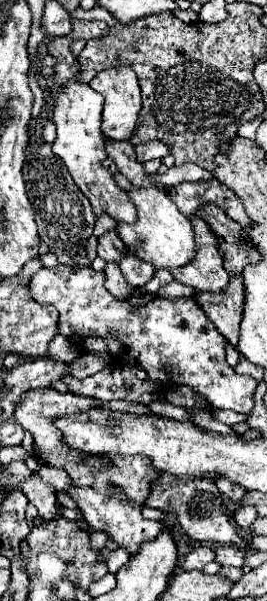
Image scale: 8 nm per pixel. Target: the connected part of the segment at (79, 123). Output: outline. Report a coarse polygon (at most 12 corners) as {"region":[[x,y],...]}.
{"region":[[76,79],[54,107],[52,151],[96,217],[134,223],[106,159],[102,95]]}

